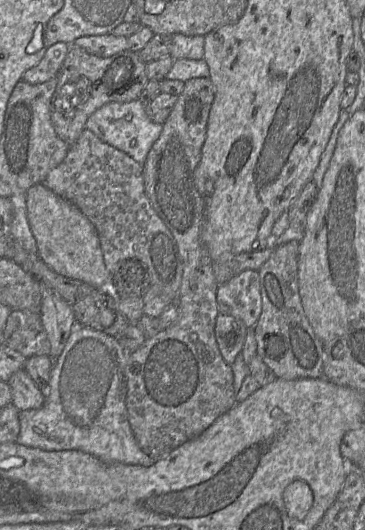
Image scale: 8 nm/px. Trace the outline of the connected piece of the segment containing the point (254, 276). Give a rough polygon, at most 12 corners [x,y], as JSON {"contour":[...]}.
{"contour":[[246,269],[217,289],[220,313],[253,328],[260,277]]}

